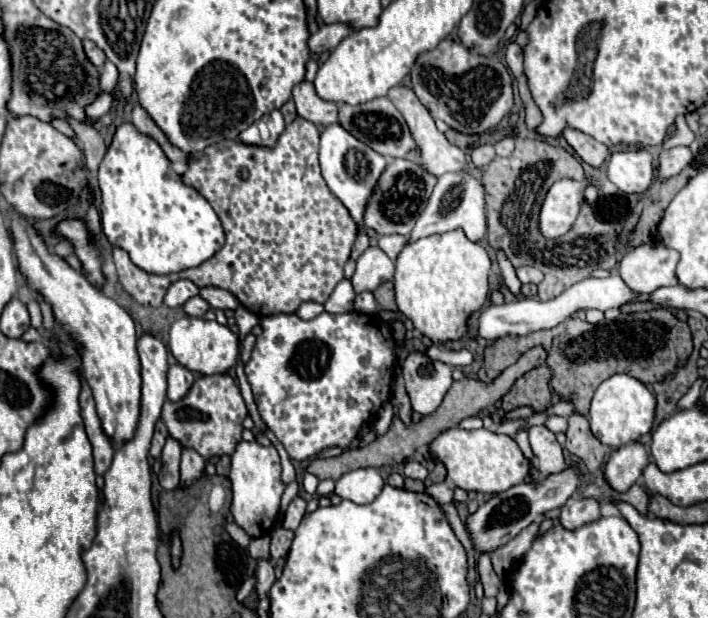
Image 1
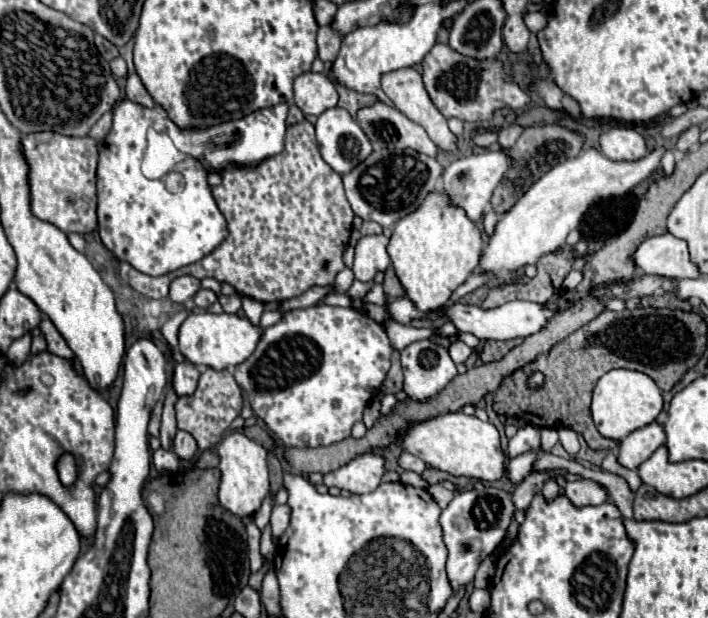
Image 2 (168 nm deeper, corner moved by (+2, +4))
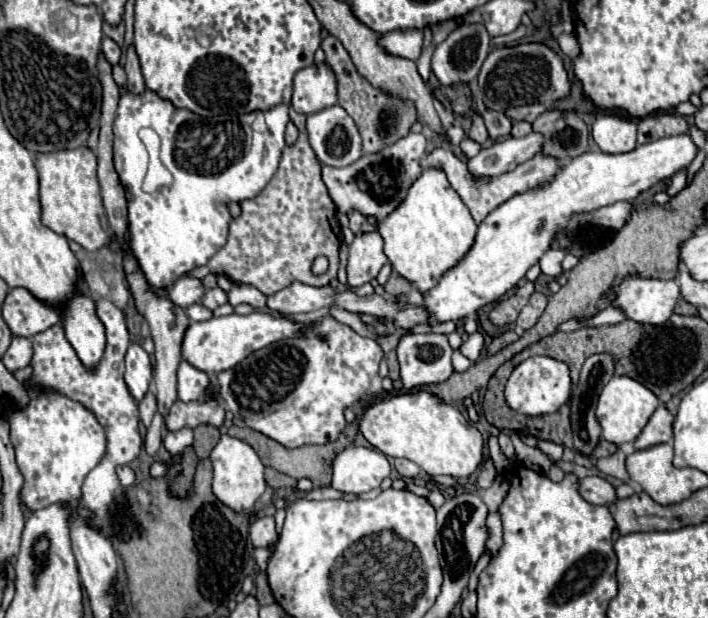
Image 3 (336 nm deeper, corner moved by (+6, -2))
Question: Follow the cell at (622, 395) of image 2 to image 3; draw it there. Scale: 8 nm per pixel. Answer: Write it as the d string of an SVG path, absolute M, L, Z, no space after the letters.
M614 376L604 386L600 400L598 400L596 416L602 426L602 436L616 446L624 442L634 442L658 406L660 406L660 400L646 386L642 386L640 382L628 376Z

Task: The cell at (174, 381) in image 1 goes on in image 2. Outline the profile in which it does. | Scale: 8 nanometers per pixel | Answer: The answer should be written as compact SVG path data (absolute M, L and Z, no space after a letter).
M190 362L174 364L174 372L172 372L172 388L174 388L174 392L178 396L194 394L196 384L198 384L198 376L200 376L200 372Z

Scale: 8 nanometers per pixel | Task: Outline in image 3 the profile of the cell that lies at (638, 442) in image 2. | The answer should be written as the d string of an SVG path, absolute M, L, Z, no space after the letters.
M660 404L656 408L656 412L652 414L652 418L648 420L642 434L636 438L634 446L638 450L642 450L642 448L648 448L648 446L654 446L660 442L670 442L672 440L672 422L674 422L672 412L664 404Z

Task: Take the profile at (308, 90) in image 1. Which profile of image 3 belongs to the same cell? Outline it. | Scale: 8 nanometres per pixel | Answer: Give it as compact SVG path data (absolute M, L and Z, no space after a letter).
M326 62L312 64L296 72L292 96L292 106L296 112L314 114L334 104L336 104L336 76Z

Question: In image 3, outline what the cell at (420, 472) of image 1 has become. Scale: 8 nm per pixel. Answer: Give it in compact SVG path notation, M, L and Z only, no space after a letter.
M398 458L398 460L394 462L394 466L396 466L396 470L398 470L398 474L400 474L402 478L416 478L416 476L420 474L420 468L418 468L414 462L406 460L406 458Z

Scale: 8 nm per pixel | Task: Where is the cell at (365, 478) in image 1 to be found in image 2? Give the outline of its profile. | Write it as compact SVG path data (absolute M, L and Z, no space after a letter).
M362 454L348 462L346 466L338 468L324 476L326 486L336 486L350 494L368 494L374 492L384 474L384 460L376 454Z

